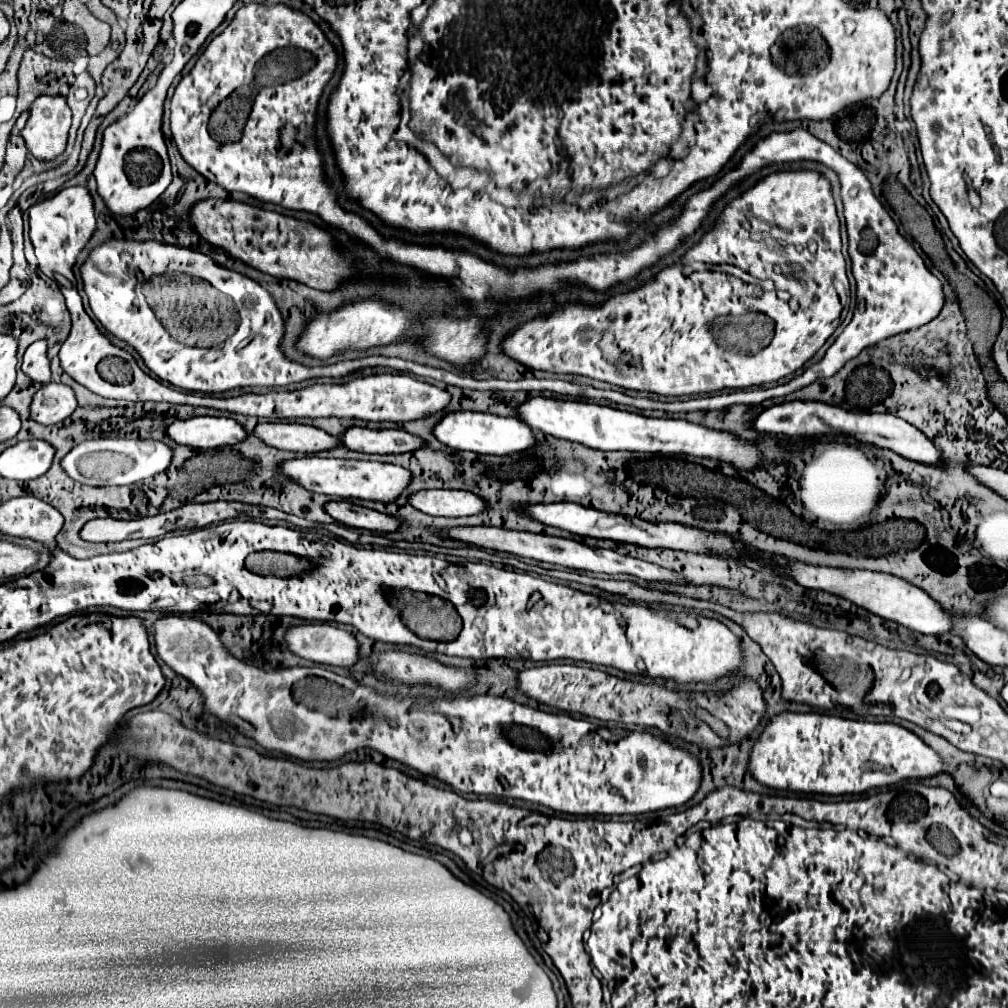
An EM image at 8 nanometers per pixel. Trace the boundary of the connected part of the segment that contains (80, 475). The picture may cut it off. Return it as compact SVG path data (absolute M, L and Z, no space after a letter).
M100 438L88 440L72 448L60 462L62 470L76 482L88 486L128 486L144 478L156 476L168 468L172 450L158 440L124 440L124 438Z

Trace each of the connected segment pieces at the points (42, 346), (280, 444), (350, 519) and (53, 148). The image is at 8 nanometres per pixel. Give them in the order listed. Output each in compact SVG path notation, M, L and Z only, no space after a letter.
M38 340L28 346L22 362L22 372L34 382L50 382L50 360L46 358L46 340Z
M258 424L254 434L268 446L300 454L314 454L340 446L340 440L306 424Z
M346 500L338 502L328 502L324 504L326 514L330 514L336 522L352 528L362 528L362 530L374 530L374 532L394 532L400 526L400 520L388 514L380 514L370 508L362 508L356 504L350 504Z
M38 96L30 108L30 118L20 132L26 148L38 160L52 160L64 152L72 112L62 96Z

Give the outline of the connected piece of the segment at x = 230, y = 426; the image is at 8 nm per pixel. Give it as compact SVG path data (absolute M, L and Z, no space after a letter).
M212 416L176 420L166 428L166 434L176 444L182 444L194 450L230 446L246 438L244 428L232 418L212 418Z

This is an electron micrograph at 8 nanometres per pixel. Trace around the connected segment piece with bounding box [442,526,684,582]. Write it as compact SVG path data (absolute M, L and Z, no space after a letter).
M456 526L450 530L442 532L444 538L448 540L458 540L466 544L474 544L480 548L490 548L496 552L508 552L514 556L522 558L532 558L538 562L550 562L550 564L560 564L568 566L572 570L590 570L590 572L604 572L604 574L632 574L644 580L658 580L658 582L684 582L678 574L658 568L656 564L648 564L630 556L622 556L614 550L606 548L592 548L586 546L584 542L576 542L572 538L556 538L556 536L544 536L544 534L534 534L534 532L518 532L518 530L506 530L506 528L492 528L492 526Z

